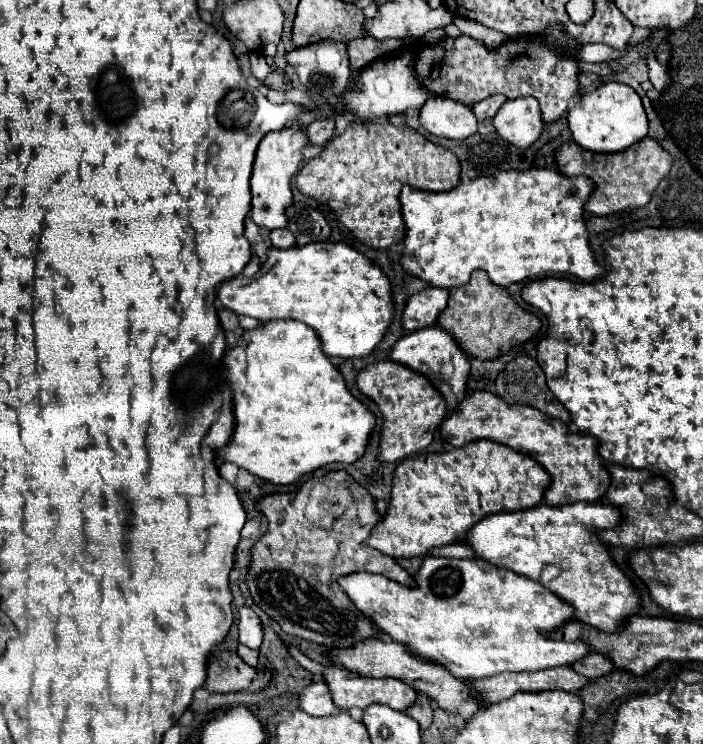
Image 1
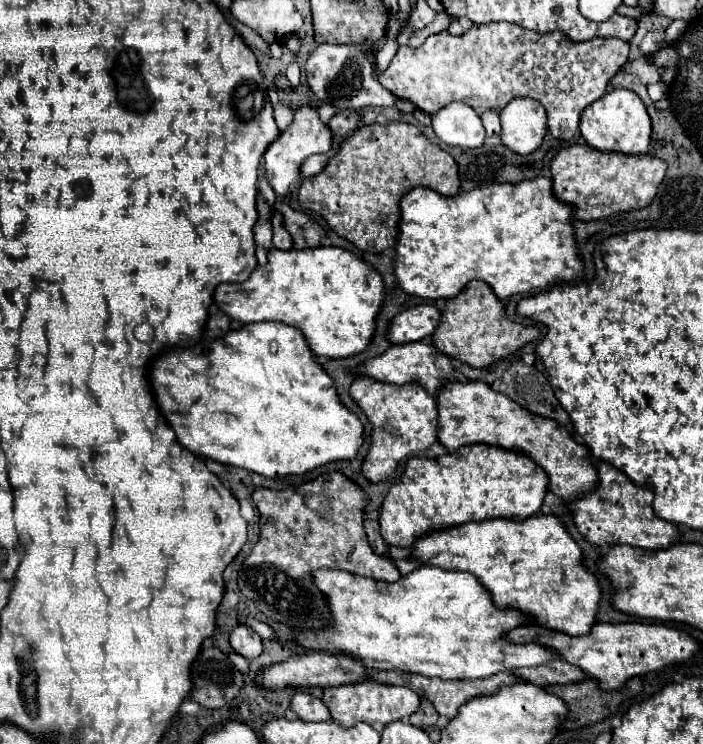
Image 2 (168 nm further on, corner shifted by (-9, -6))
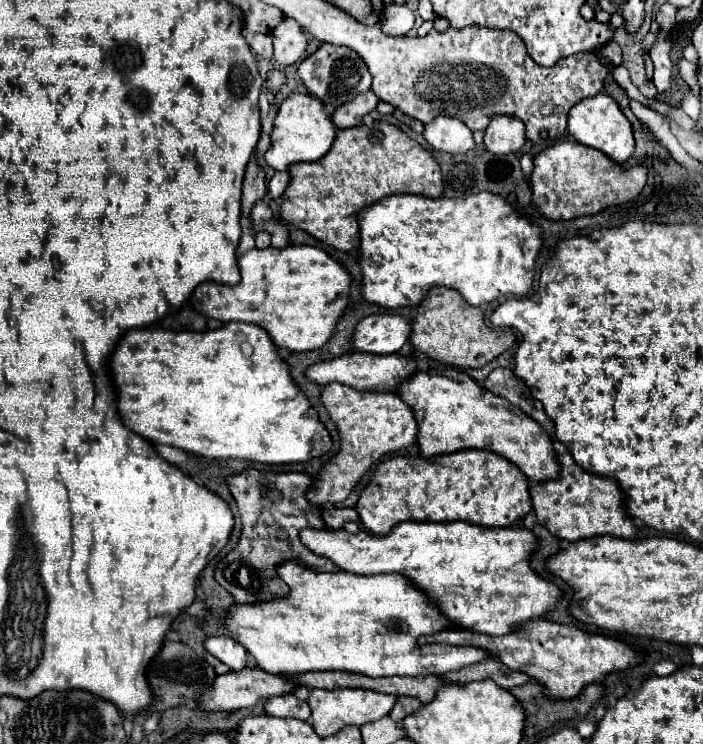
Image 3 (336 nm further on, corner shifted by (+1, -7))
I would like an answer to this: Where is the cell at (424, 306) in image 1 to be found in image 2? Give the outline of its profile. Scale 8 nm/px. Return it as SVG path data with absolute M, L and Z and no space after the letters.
M420 304L396 314L388 326L388 340L392 344L408 344L424 340L434 332L440 312L434 306Z

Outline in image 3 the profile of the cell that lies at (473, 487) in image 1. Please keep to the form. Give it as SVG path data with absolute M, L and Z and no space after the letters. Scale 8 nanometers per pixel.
M464 449L430 459L396 455L382 461L372 475L368 487L362 491L356 511L362 523L374 535L384 537L400 521L466 521L482 527L510 527L520 521L528 511L532 511L532 499L528 479L514 463L490 451Z

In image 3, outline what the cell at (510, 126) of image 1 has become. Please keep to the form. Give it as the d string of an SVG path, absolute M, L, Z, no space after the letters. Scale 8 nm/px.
M498 115L484 131L484 145L490 153L518 153L526 143L526 125L514 115Z

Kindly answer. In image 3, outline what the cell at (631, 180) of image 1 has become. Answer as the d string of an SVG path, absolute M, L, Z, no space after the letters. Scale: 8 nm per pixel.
M558 141L534 157L532 173L532 203L534 207L554 219L568 221L582 215L600 213L604 207L634 201L644 189L648 169L644 165L622 167L606 157L602 151L580 145L576 141Z

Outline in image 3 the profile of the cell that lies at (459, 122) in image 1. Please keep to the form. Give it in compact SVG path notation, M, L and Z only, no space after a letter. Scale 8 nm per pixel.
M438 115L426 125L424 137L434 149L446 153L466 153L474 147L472 131L460 119L446 115Z

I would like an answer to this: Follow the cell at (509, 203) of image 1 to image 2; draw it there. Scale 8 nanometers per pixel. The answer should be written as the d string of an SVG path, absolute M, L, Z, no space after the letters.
M538 176L520 184L492 184L456 196L442 196L430 188L414 188L400 200L400 228L396 238L394 274L402 292L426 300L450 298L470 280L484 280L504 300L514 294L542 290L556 280L582 276L582 260L570 224L572 206L556 200L552 180Z

